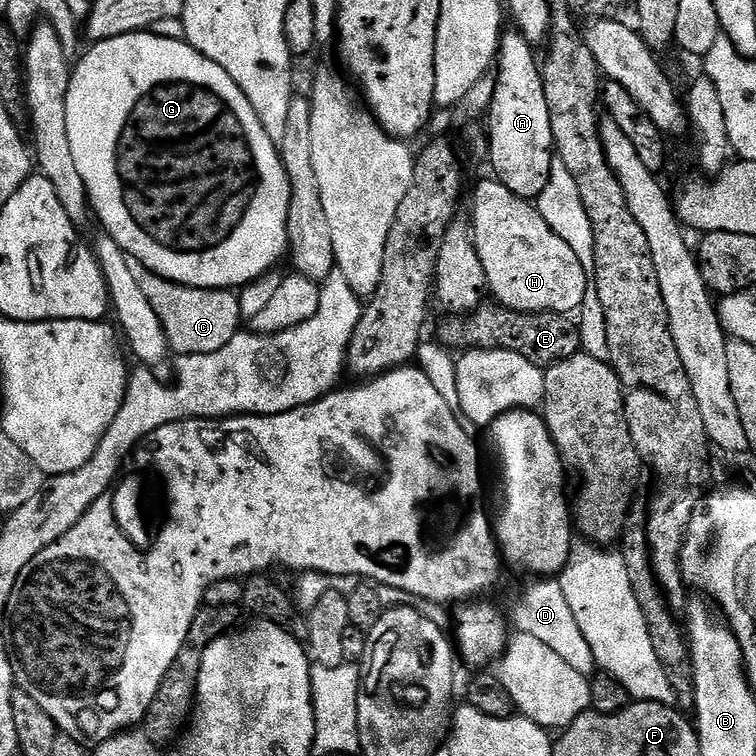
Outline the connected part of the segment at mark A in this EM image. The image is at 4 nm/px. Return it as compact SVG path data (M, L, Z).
M516 30L505 31L500 37L500 50L498 53L498 67L495 69L496 89L494 90L492 104L486 113L489 133L488 162L496 174L495 179L506 186L514 194L524 199L536 200L546 188L550 180L555 155L553 131L550 125L550 110L546 106L544 93L544 78L538 56L534 53L533 45L528 44L526 38Z

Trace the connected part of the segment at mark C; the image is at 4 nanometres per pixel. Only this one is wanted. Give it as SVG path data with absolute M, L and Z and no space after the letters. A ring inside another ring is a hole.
M130 259L130 271L134 273L142 294L146 294L147 301L154 308L154 314L158 314L173 353L186 356L216 353L228 345L230 339L241 329L243 317L238 296L233 291L186 287L184 284L172 283L134 259Z

